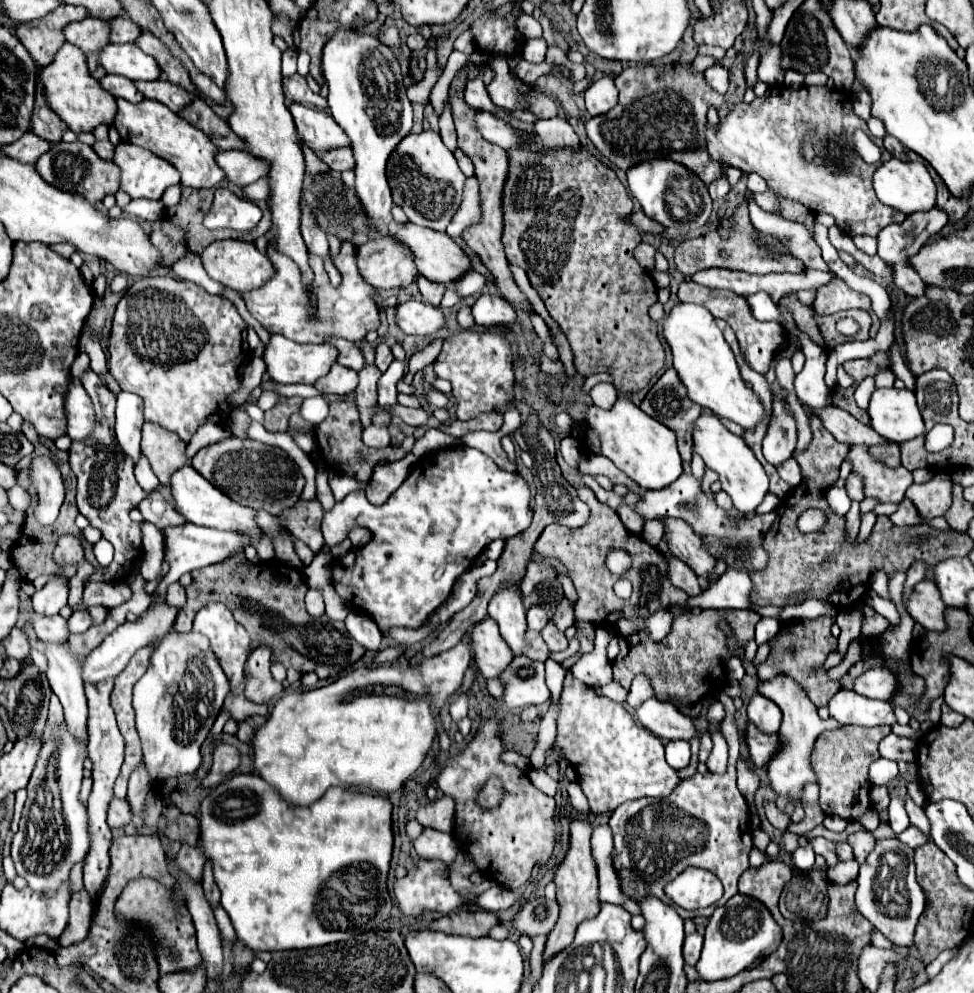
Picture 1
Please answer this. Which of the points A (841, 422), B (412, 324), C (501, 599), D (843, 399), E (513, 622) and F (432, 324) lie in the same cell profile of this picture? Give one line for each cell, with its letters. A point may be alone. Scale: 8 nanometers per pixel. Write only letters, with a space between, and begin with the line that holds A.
A
B F
C E
D

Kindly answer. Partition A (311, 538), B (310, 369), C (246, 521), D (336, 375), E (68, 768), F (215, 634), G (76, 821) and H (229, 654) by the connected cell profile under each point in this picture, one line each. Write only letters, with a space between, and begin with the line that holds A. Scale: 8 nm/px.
A
B
C
D
E G
F H

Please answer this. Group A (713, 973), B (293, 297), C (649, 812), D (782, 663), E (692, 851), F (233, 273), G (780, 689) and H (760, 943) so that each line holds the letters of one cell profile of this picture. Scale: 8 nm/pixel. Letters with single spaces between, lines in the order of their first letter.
A H
B
C E
D
F
G

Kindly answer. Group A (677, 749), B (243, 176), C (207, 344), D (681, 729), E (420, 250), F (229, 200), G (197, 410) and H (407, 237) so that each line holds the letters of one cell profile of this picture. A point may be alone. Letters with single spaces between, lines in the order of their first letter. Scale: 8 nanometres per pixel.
A
B
C G
D
E H
F

